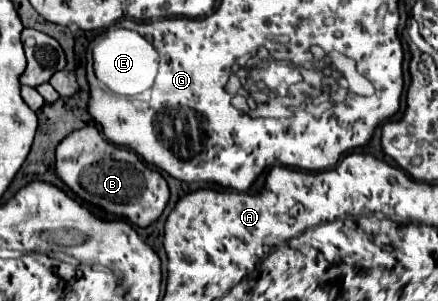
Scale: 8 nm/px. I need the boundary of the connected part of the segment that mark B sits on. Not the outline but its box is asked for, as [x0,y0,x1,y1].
[55,126,169,228]

